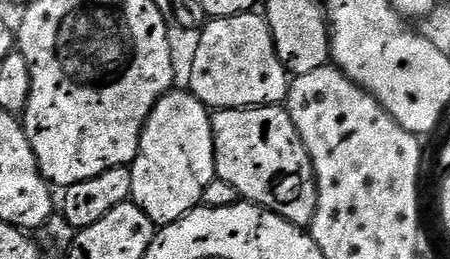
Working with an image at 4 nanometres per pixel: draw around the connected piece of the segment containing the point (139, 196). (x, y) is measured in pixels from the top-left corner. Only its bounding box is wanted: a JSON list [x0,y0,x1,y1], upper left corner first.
[129,91,215,226]

